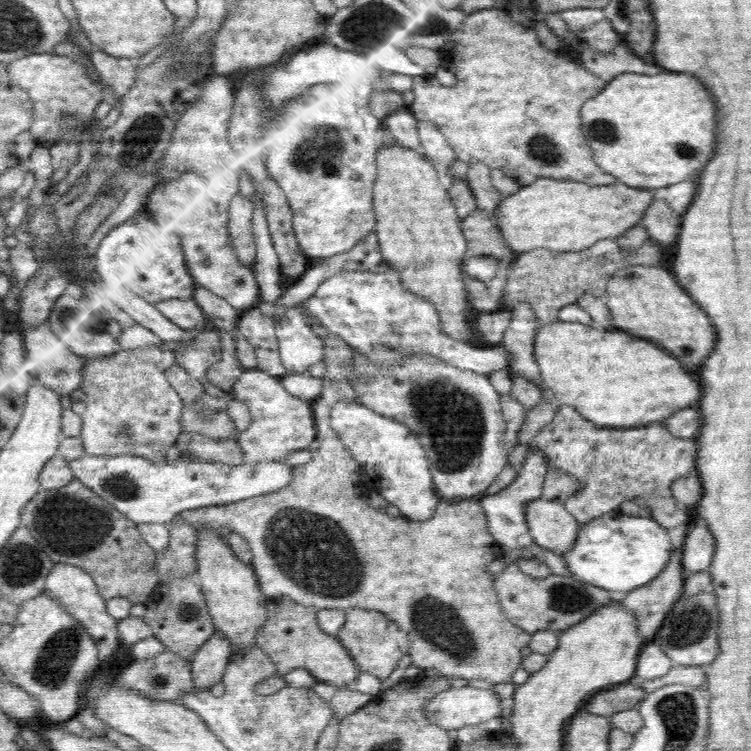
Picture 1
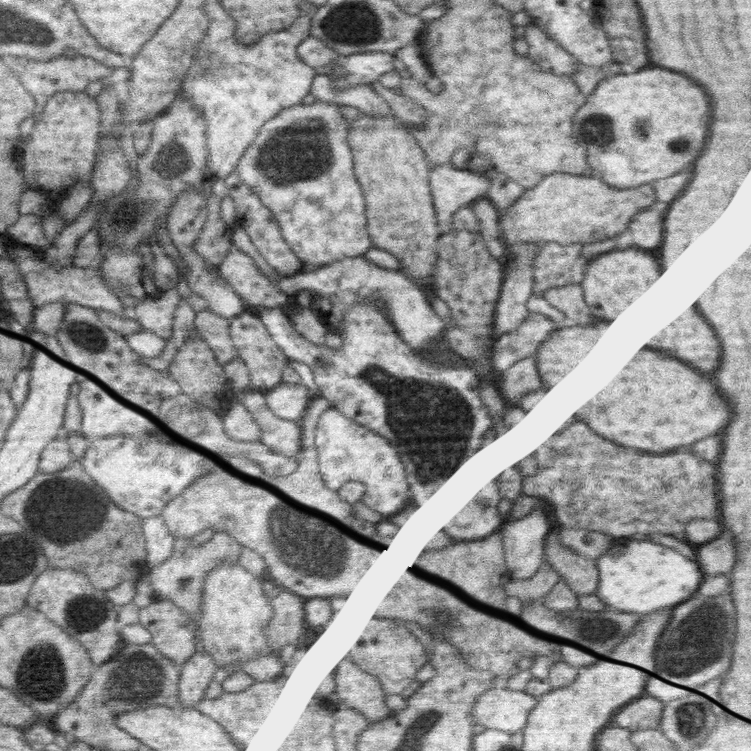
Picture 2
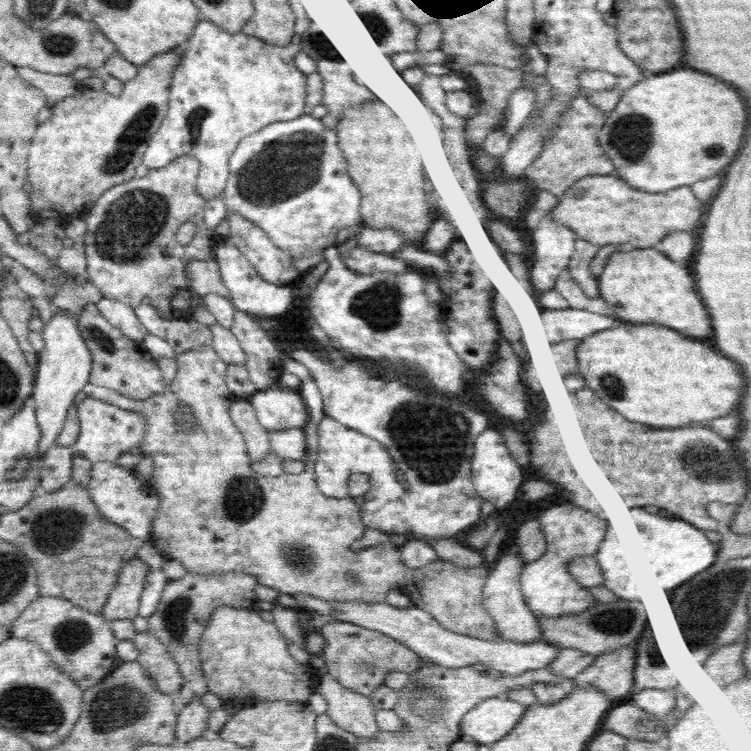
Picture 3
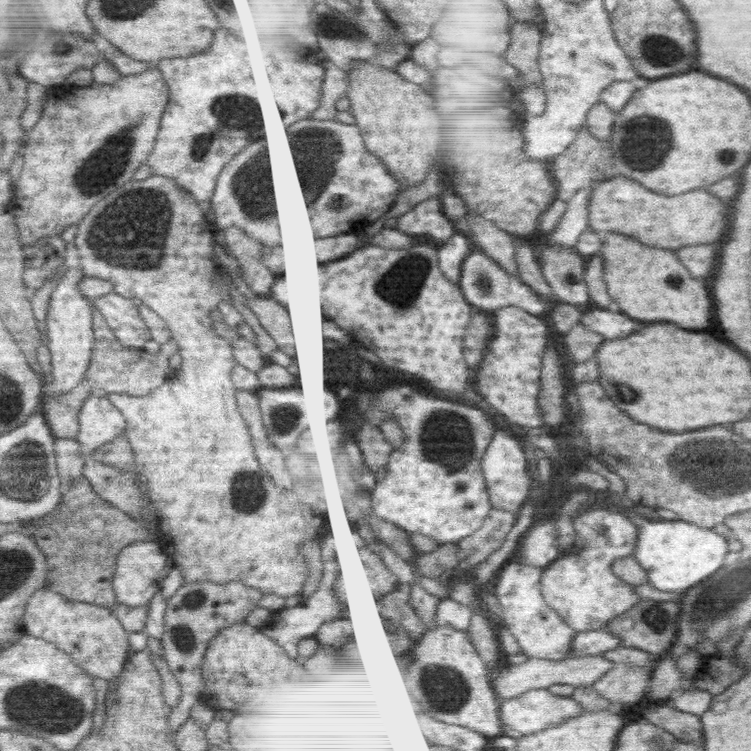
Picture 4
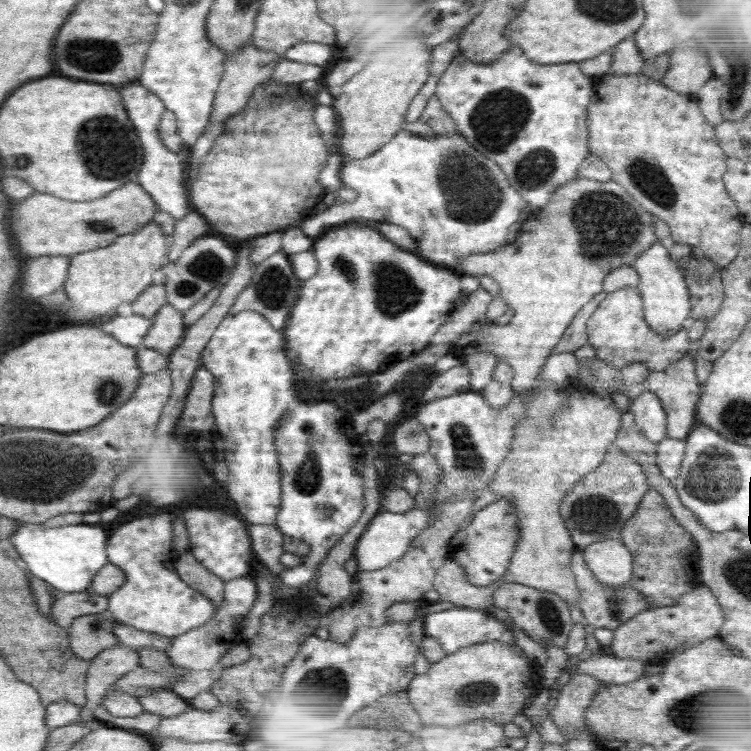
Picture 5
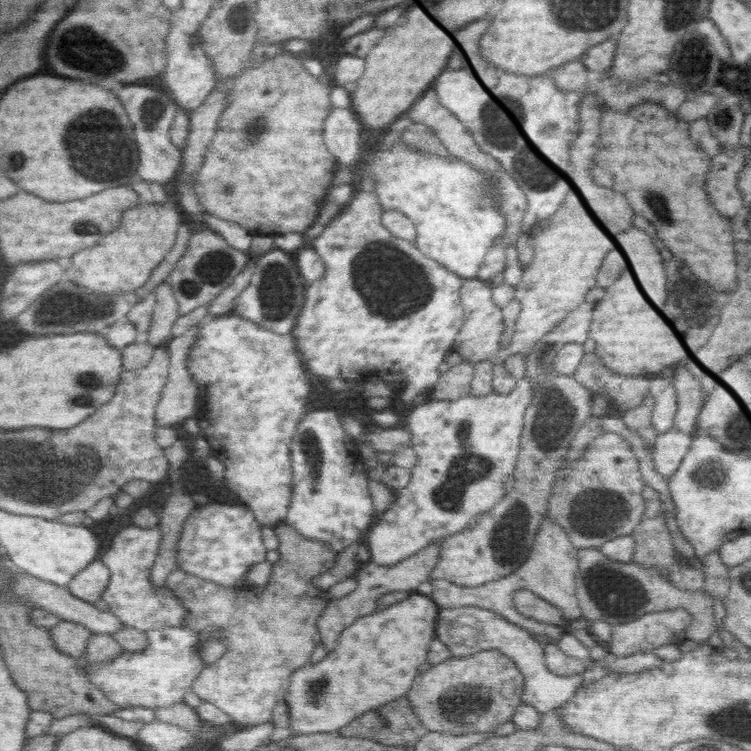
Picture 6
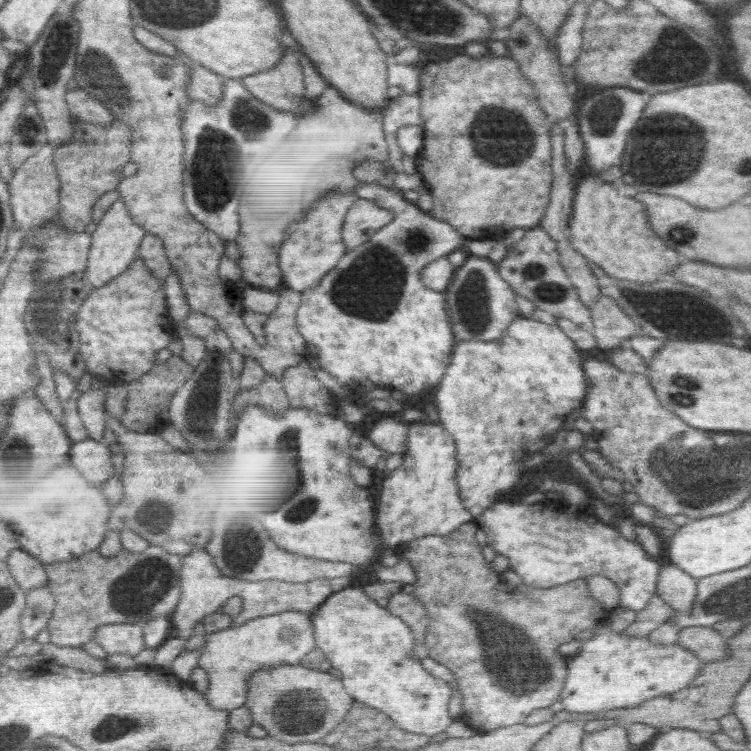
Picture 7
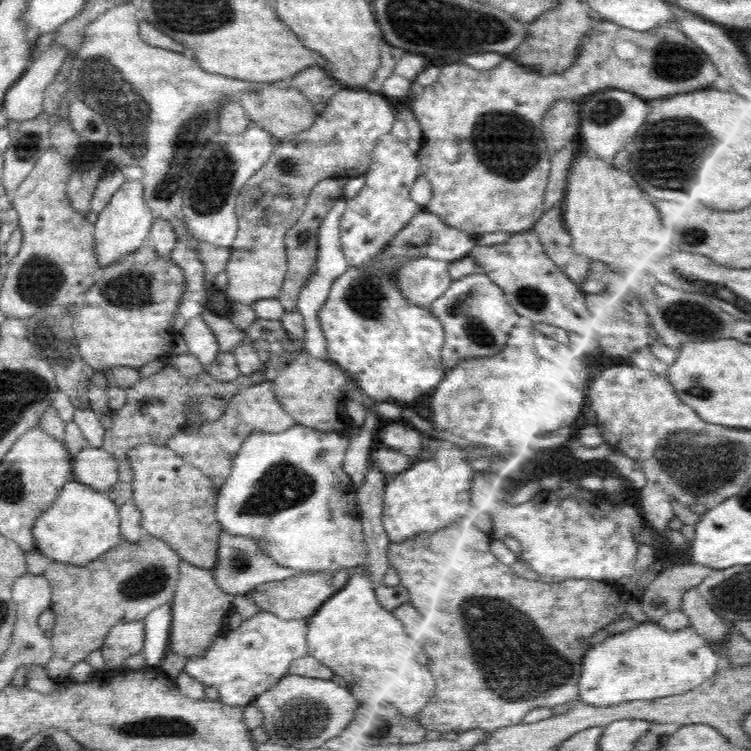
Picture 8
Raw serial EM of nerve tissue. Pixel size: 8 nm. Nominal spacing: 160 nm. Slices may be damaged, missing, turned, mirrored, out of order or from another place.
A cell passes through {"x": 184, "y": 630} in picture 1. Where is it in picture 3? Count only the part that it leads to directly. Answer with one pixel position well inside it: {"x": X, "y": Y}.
{"x": 154, "y": 655}

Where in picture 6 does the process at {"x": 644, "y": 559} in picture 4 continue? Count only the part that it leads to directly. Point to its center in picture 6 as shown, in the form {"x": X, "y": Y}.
{"x": 54, "y": 553}

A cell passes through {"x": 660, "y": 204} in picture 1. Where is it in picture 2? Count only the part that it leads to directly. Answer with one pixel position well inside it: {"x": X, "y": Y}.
{"x": 647, "y": 228}

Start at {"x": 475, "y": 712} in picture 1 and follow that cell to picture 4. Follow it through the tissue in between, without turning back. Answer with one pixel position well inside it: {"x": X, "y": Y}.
{"x": 539, "y": 710}

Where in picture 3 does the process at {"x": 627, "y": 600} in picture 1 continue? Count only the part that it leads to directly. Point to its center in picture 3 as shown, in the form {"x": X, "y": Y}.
{"x": 613, "y": 672}

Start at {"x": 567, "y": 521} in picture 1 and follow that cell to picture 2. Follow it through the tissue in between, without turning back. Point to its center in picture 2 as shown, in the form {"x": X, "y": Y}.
{"x": 580, "y": 574}

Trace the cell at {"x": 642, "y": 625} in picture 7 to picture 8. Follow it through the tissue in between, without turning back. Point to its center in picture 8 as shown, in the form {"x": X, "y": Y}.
{"x": 663, "y": 596}

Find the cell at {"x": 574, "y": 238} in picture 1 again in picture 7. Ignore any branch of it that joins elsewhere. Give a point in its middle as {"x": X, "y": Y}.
{"x": 741, "y": 236}

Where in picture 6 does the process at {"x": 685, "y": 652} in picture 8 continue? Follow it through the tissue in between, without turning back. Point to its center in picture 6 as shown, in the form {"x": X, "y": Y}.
{"x": 158, "y": 677}

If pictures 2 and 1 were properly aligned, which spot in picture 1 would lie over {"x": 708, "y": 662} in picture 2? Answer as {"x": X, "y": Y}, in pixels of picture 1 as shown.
{"x": 705, "y": 644}

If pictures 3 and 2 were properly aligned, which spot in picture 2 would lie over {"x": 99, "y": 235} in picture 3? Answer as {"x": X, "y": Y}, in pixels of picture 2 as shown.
{"x": 94, "y": 235}

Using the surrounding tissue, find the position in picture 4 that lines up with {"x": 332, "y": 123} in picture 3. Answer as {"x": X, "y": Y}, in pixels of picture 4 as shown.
{"x": 357, "y": 112}

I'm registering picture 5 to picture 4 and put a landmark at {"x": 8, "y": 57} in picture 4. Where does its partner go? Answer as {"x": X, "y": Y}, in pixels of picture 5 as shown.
{"x": 732, "y": 55}

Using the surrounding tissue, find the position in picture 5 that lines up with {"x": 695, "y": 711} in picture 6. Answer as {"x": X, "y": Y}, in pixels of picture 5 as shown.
{"x": 692, "y": 714}

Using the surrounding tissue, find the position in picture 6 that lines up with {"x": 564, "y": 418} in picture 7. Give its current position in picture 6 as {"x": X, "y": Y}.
{"x": 188, "y": 416}

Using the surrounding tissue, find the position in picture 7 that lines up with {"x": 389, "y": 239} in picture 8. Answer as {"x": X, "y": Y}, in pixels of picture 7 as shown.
{"x": 391, "y": 235}

